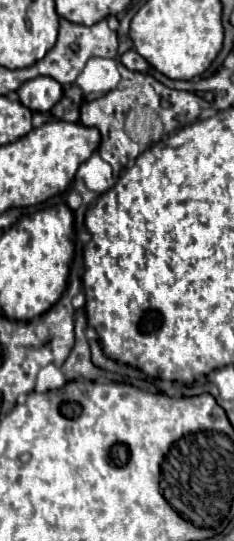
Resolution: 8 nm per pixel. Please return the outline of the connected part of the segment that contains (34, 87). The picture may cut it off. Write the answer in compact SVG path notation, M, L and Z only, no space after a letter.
M46 76L34 78L18 88L18 98L32 112L48 112L62 98L62 86Z

